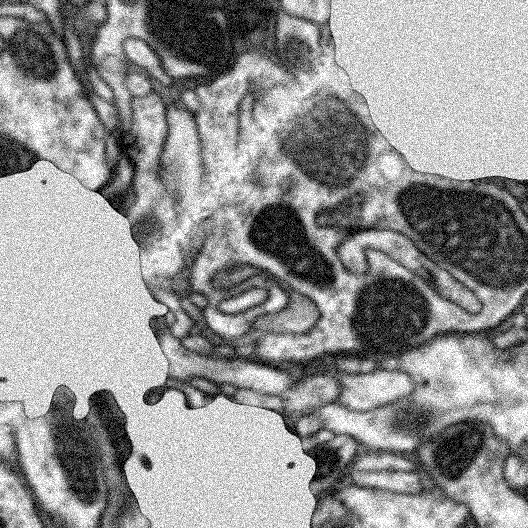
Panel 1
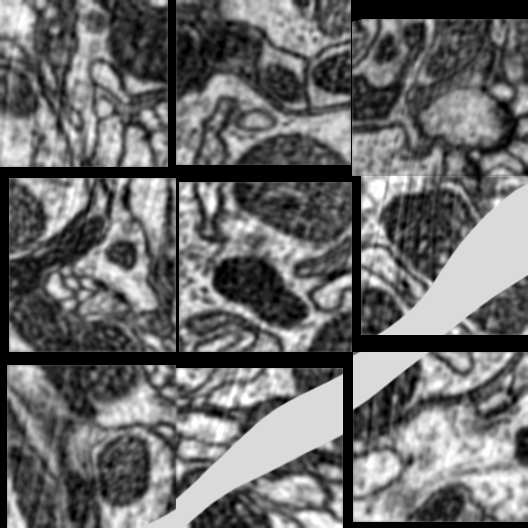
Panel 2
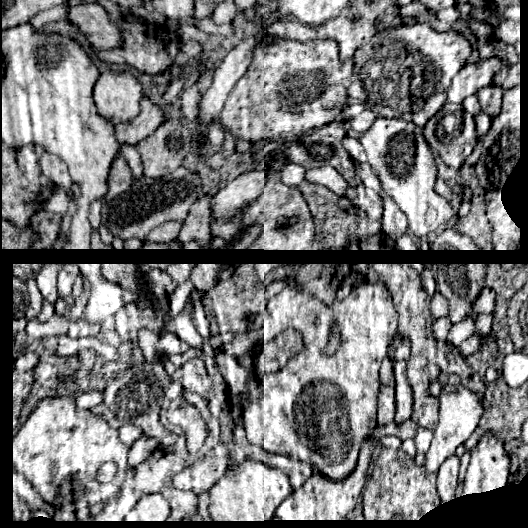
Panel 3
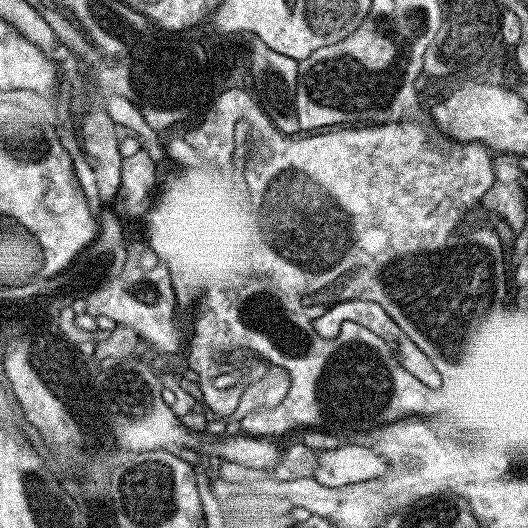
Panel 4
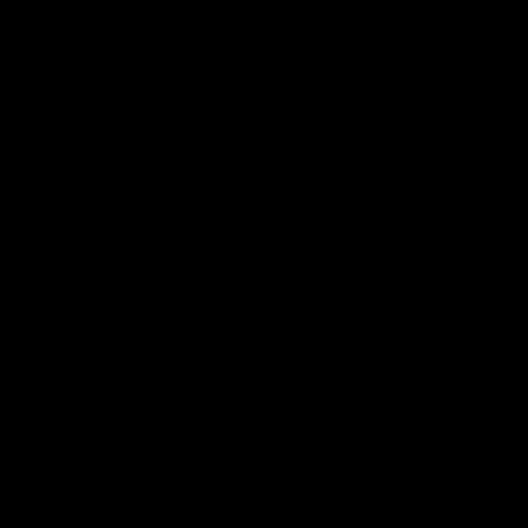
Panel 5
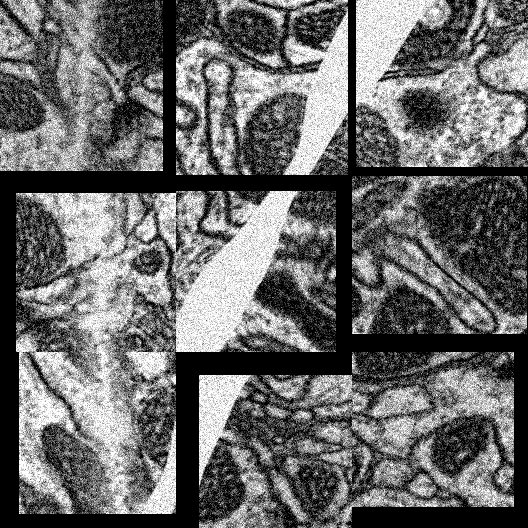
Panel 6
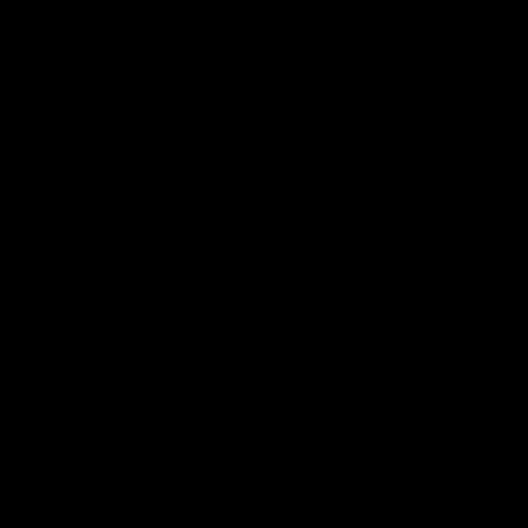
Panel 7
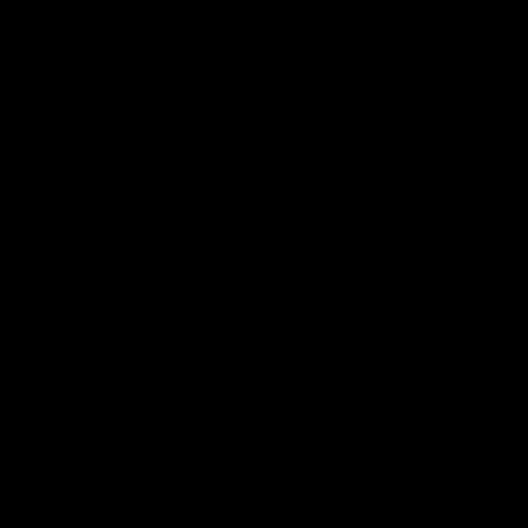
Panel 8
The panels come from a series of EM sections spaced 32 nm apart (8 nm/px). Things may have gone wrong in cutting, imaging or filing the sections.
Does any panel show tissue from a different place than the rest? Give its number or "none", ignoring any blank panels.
3

